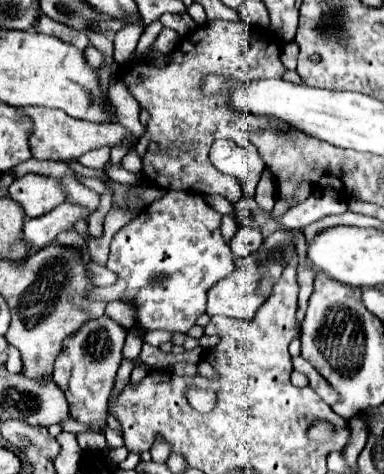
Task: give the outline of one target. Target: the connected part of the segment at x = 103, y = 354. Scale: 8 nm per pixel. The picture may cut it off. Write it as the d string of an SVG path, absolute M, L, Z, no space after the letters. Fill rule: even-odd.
M109 316L85 322L79 332L63 342L63 350L55 360L53 382L67 396L69 416L93 430L103 430L107 426L109 398L115 386L119 364L123 360L121 352L125 344L125 334L125 328L121 328Z

